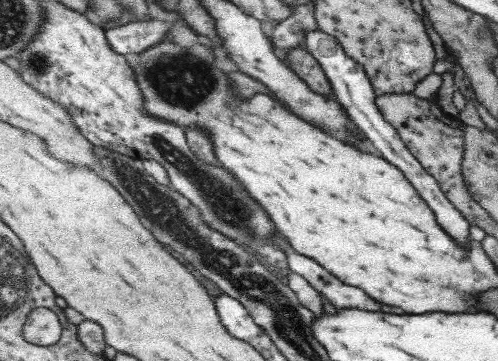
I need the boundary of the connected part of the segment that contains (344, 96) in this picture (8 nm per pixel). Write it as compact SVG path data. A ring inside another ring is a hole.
M320 29L306 32L305 43L308 51L320 62L320 65L326 72L332 84L334 94L343 108L345 108L347 114L349 114L349 118L360 128L383 157L389 162L394 163L395 166L398 166L406 174L411 184L415 186L419 194L435 211L438 225L441 225L443 230L447 231L461 247L467 247L469 245L469 238L471 238L472 225L454 203L447 198L438 180L432 174L429 174L429 171L422 166L417 157L404 145L397 129L391 122L386 121L386 118L384 118L382 112L378 109L376 103L378 96L375 94L373 83L370 81L361 63L351 58L345 52L344 46L339 42L338 38Z

